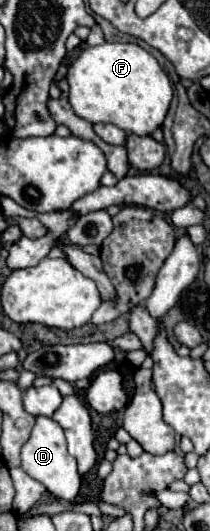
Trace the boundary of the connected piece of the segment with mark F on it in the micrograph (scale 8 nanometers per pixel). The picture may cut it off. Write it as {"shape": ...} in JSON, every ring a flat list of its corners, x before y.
{"shape":[[105,42,85,48,67,72,69,102,75,114,91,124,111,122,127,134,151,136,163,124,173,88,157,60,139,44]]}

